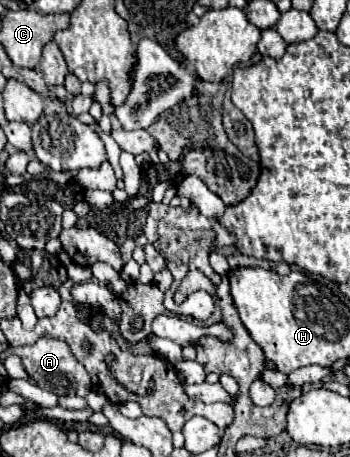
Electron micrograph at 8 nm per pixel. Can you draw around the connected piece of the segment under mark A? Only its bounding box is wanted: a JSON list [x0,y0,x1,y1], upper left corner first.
[16,340,90,396]

